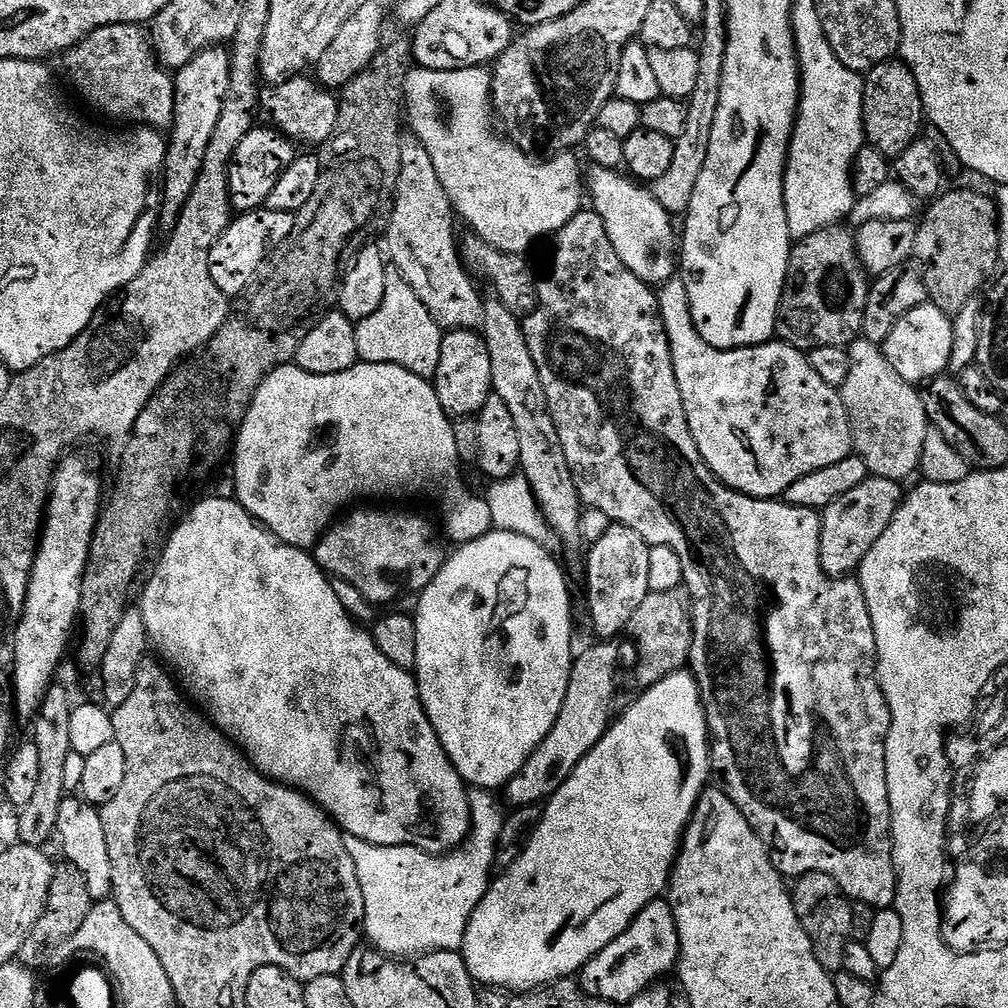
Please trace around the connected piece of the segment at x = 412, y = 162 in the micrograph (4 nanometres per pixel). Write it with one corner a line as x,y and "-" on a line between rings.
404,138
400,142
400,177
396,187
396,201
392,207
392,217
386,229
388,244
392,247
390,252
391,263
406,278
410,290
418,294
418,302
430,310
430,318
441,330
454,328
479,329
484,323
484,301
476,289
477,281
473,279
467,268
464,267
463,259
458,247
458,236
456,240
456,224
454,209
442,182
438,178
438,170
434,170
434,162
430,162
430,154
426,154
426,146
415,138

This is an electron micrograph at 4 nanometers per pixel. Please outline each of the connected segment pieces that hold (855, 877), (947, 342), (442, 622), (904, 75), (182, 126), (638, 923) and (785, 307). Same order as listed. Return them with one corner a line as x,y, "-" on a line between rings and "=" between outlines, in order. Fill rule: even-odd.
582,210
566,226
562,226
560,232
555,233
556,253
552,256
552,273
545,280
539,281
536,289
536,309
523,317
522,323
526,342
530,346
530,354
534,354
534,362
538,366
538,374
542,378
542,386
546,390
546,402
550,406
550,414
554,418
554,426
558,430
558,438
562,438
562,450
566,450
566,466
570,466
570,474
576,483
576,489
580,495
581,505
602,510
606,518
613,524
625,524
630,526
630,530
638,530
642,538
650,546
670,546
678,558
682,558
682,570
684,571
683,587
687,588
692,596
692,659
690,661
690,671
696,678
696,685
700,688
700,700
704,703
704,717
708,719
708,730
710,733
710,768
713,773
720,775
719,783
722,785
728,797
742,810
742,818
750,822
754,834
762,838
766,846
768,855
775,862
776,868
780,871
781,877
799,878
817,872
818,874
830,874
838,882
838,886
844,891
845,896
853,902
869,904
872,908
891,909
896,902
896,867
892,861
892,811
890,810
890,794
888,793
888,783
886,782
886,742
890,734
892,725
892,715
890,706
886,702
883,690
880,689
880,677
878,675
878,657
876,654
876,638
874,636
874,622
870,622
870,610
866,606
864,591
856,578
833,578
827,576
822,570
820,561
820,539
822,538
822,526
820,525
821,513
814,508
795,508
787,502
779,499
756,500
752,496
743,496
742,493
734,491
723,484
712,471
706,466
698,446
694,442
694,434
690,434
690,426
686,422
686,410
682,406
682,390
678,390
678,378
674,378
674,362
670,358
670,346
666,338
666,330
662,326
660,317
660,307
656,304
656,292
649,285
644,284
614,254
614,246
610,246
610,238
604,229
604,223
600,215
591,210
=
930,302
922,306
914,306
910,314
906,314
890,330
890,338
886,338
882,349
885,357
897,373
913,386
923,385
937,376
948,372
950,350
954,348
954,326
952,316
947,312
938,310
=
493,530
486,535
461,544
455,549
456,553
445,559
442,570
419,593
414,611
416,622
416,637
418,638
418,658
414,675
416,684
420,688
420,701
458,774
463,778
465,785
472,788
487,788
489,790
503,789
505,784
522,770
522,766
534,754
534,750
550,734
558,714
562,710
562,702
566,698
566,690
570,686
570,674
574,663
572,652
572,596
568,593
568,580
560,569
560,564
548,553
545,545
534,542
520,534
=
893,58
874,66
864,76
864,134
871,147
882,150
889,158
901,156
914,141
921,139
920,127
925,127
926,117
922,94
914,74
903,60
=
227,47
203,48
175,73
176,117
167,137
168,153
164,159
159,223
161,229
171,230
176,225
182,214
182,206
186,206
186,198
190,198
190,190
194,190
194,182
198,182
198,174
206,158
206,146
210,146
210,137
214,135
218,118
222,114
222,105
226,102
226,90
230,90
231,61
=
661,898
647,904
634,918
632,925
582,969
578,980
588,995
609,1000
614,1006
626,1006
638,998
638,994
664,978
671,968
673,971
679,959
678,926
667,899
=
844,226
823,228
818,230
818,234
810,234
810,238
795,241
788,254
788,273
784,279
776,315
776,336
784,343
801,350
811,350
818,346
848,348
861,338
864,331
869,287
870,277
858,258
856,237
851,231
847,232

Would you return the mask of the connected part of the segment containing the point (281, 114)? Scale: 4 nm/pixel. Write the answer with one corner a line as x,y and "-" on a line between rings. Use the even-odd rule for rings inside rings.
297,74
291,76
289,80
283,80
280,84
261,87
259,123
276,129
280,135
287,136
293,142
322,146
334,134
339,117
339,99
311,75

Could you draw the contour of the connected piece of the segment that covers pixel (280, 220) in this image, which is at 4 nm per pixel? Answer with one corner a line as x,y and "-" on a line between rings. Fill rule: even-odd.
267,206
239,213
222,238
214,242
214,250
210,250
210,278
214,278
214,286
218,286
218,290
222,290
226,297
241,296
249,284
261,275
273,253
291,240
295,225
295,212
270,210

